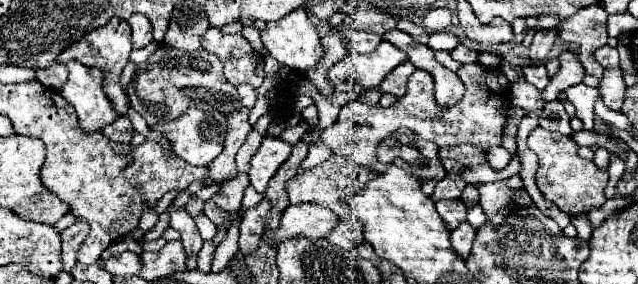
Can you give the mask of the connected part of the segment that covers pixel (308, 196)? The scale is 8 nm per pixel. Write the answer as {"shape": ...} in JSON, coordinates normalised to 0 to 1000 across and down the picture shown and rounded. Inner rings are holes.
{"shape":[[[519,546],[509,574],[503,574],[497,588],[487,588],[481,602],[469,602],[456,637],[450,637],[447,665],[450,665],[450,687],[453,687],[456,715],[497,715],[503,729],[519,736],[534,778],[544,778],[544,771],[556,764],[556,743],[547,729],[544,694],[550,680],[556,680],[556,673],[566,673],[569,651],[588,616],[591,609],[585,609],[572,581],[563,581],[563,574],[550,567],[550,560]]]}

